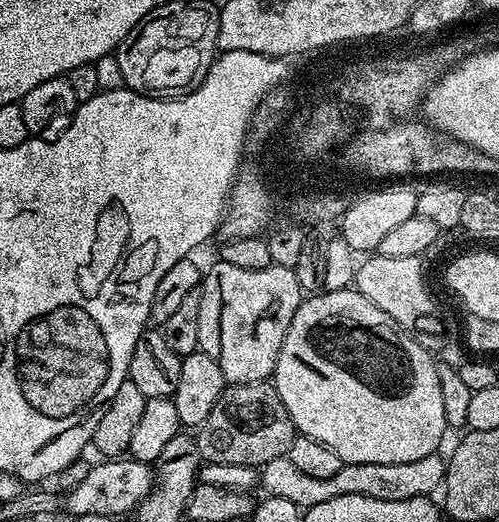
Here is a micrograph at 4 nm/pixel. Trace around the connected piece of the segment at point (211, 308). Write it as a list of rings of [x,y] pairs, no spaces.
[[[215,262],[205,269],[200,287],[199,349],[217,362],[231,385],[269,381],[288,326],[304,299],[294,270],[279,264],[264,270],[240,270],[240,266]]]

